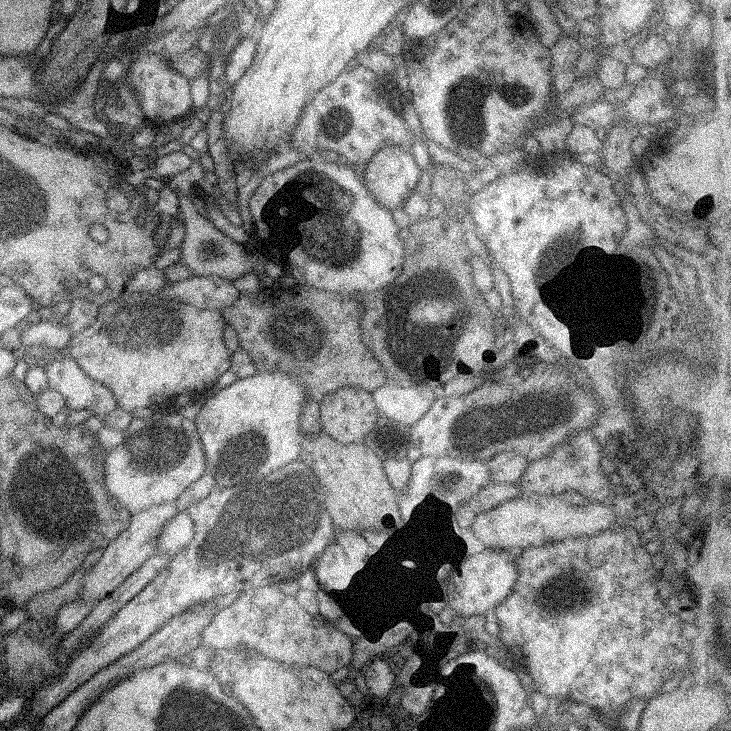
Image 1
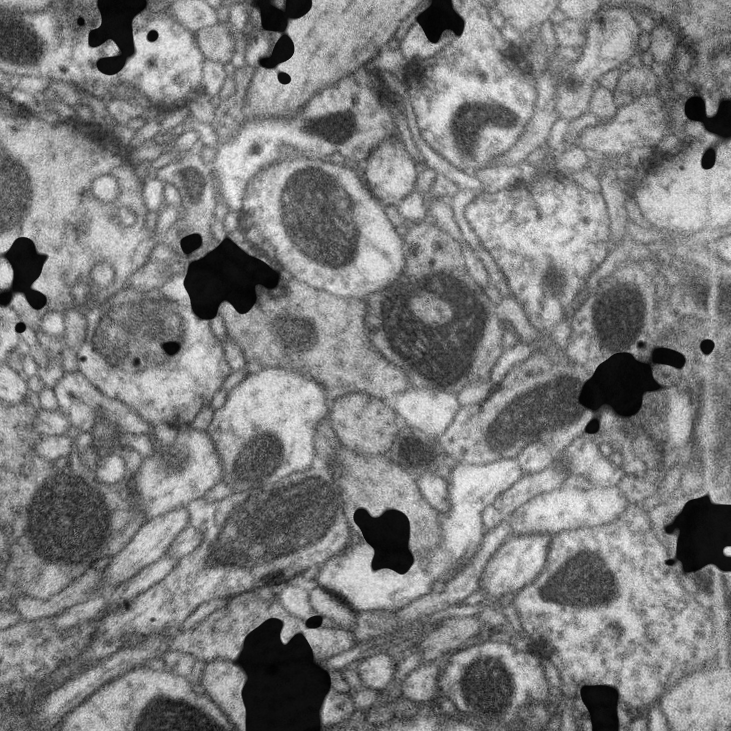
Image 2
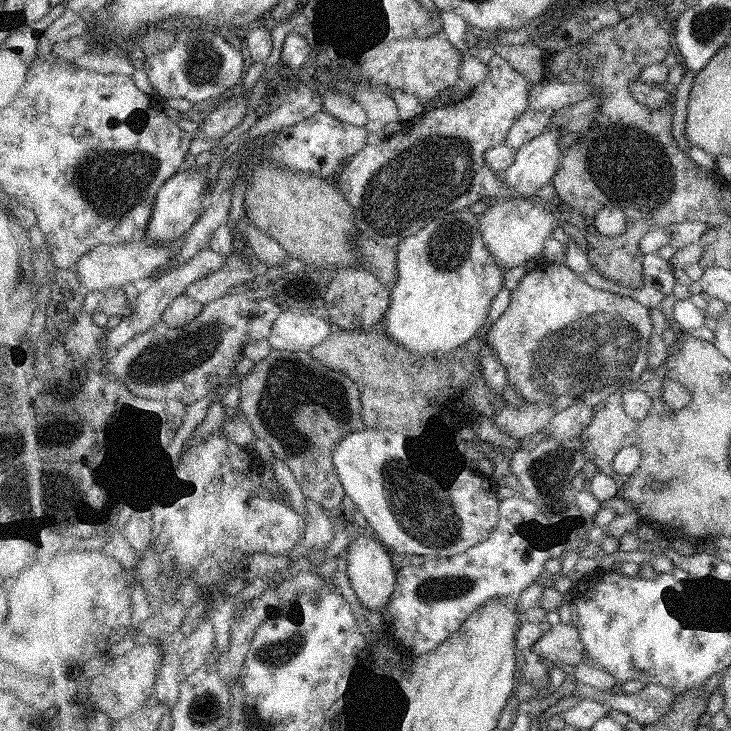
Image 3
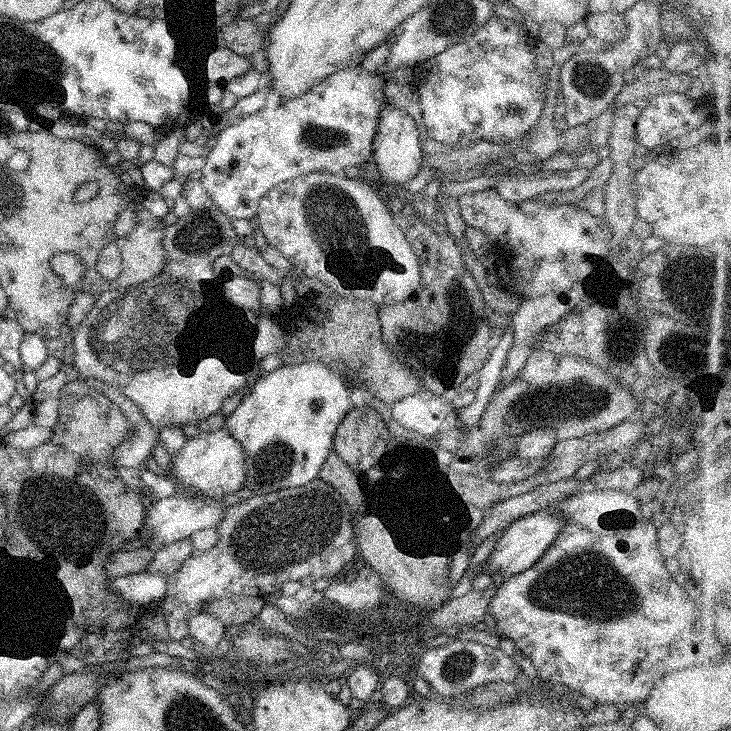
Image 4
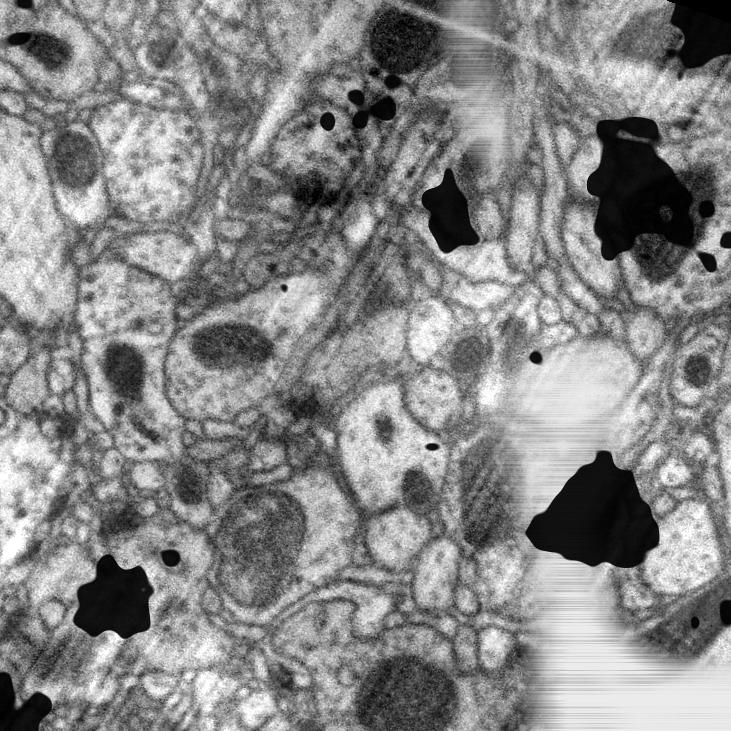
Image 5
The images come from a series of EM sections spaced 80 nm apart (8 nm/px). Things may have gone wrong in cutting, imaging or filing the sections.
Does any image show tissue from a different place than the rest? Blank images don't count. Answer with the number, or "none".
none

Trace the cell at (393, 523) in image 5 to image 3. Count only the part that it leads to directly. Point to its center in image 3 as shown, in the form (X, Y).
(514, 231)

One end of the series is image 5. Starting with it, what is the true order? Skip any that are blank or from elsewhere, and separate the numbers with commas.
5, 4, 3, 2, 1

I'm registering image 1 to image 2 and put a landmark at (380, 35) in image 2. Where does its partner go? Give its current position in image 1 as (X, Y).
(374, 24)

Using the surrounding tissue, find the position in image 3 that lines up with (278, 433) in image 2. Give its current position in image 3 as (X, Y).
(439, 269)

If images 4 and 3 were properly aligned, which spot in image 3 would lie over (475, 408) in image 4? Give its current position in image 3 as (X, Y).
(243, 343)

